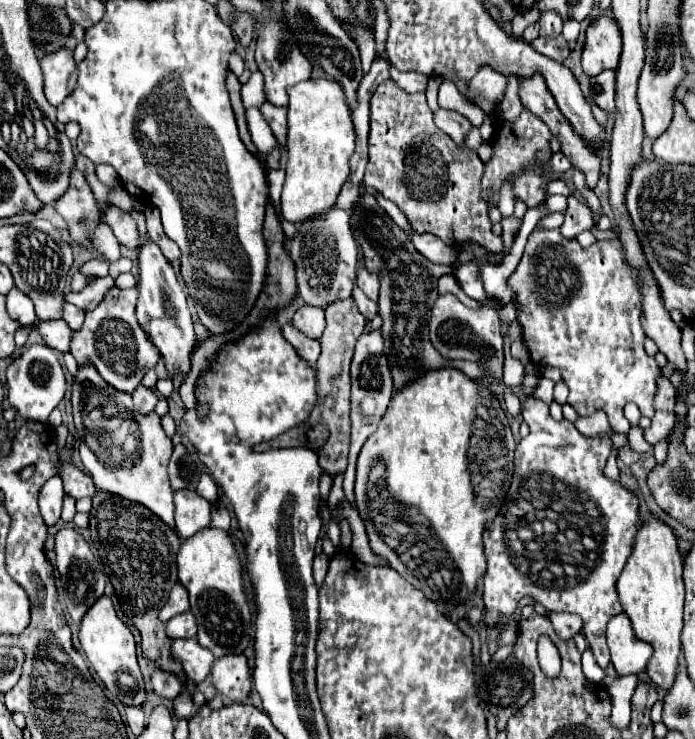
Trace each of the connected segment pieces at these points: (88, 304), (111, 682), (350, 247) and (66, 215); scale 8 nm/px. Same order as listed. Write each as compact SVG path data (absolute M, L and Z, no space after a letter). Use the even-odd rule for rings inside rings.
M103 277L103 279L95 279L93 283L89 283L83 291L79 291L79 293L67 293L65 295L65 299L67 299L67 303L73 303L77 309L81 309L81 311L91 311L105 295L107 295L107 291L111 289L115 285L115 281L111 279L111 277Z
M103 595L85 613L85 617L83 617L81 625L79 625L79 641L81 641L81 647L83 647L83 651L85 651L91 667L95 669L95 673L99 675L99 679L105 683L107 691L113 697L117 697L123 705L133 705L133 707L141 707L141 705L147 703L143 675L141 675L139 665L137 665L133 633L117 617L115 607L113 607L113 603L111 603L109 597Z
M329 211L325 219L301 223L295 239L287 239L287 251L297 265L299 295L307 305L327 307L333 301L353 295L359 249L349 227L347 211Z
M71 169L71 185L67 187L67 193L63 193L59 201L55 201L53 207L67 221L71 239L95 251L93 243L87 237L87 231L97 225L97 221L101 219L101 211L89 183L85 181L83 173L79 173L79 169Z

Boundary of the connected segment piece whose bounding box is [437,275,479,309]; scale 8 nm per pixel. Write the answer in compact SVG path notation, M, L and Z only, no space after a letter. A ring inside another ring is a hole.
M445 275L438 281L438 292L440 295L444 295L447 292L453 293L458 299L465 304L465 306L476 309L479 304L474 299L468 297L465 292L459 286L457 280L451 275Z

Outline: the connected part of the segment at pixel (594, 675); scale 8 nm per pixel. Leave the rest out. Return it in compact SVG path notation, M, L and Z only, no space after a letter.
M587 649L587 651L583 653L583 673L585 673L585 677L591 679L593 683L601 683L603 677L605 677L605 671L597 665L591 649Z

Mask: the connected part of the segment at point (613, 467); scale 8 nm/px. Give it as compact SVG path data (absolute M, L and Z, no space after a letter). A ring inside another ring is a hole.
M612 447L611 454L607 460L607 464L604 469L604 473L606 477L611 479L612 481L617 481L620 483L620 471L617 467L617 451Z

